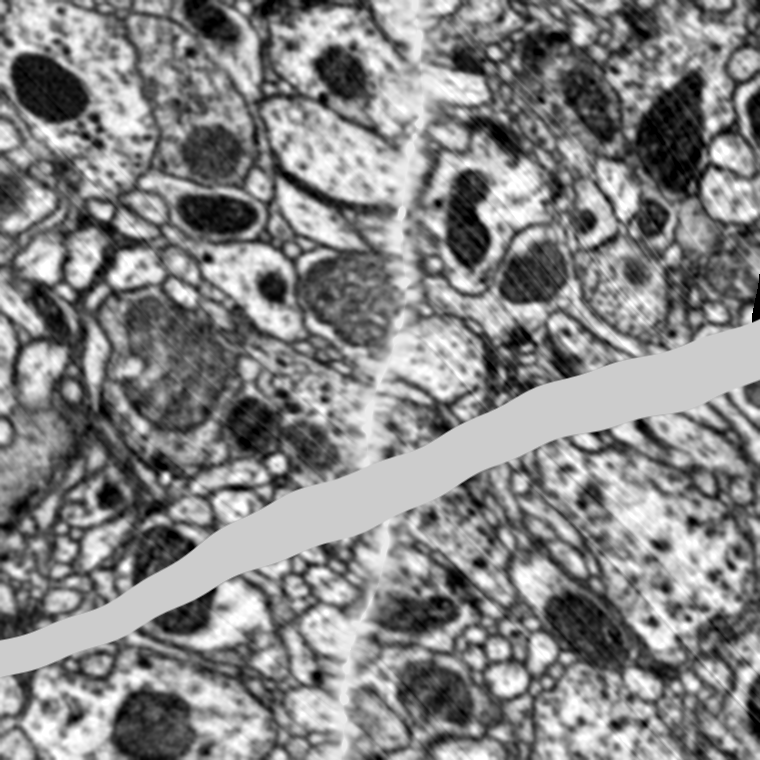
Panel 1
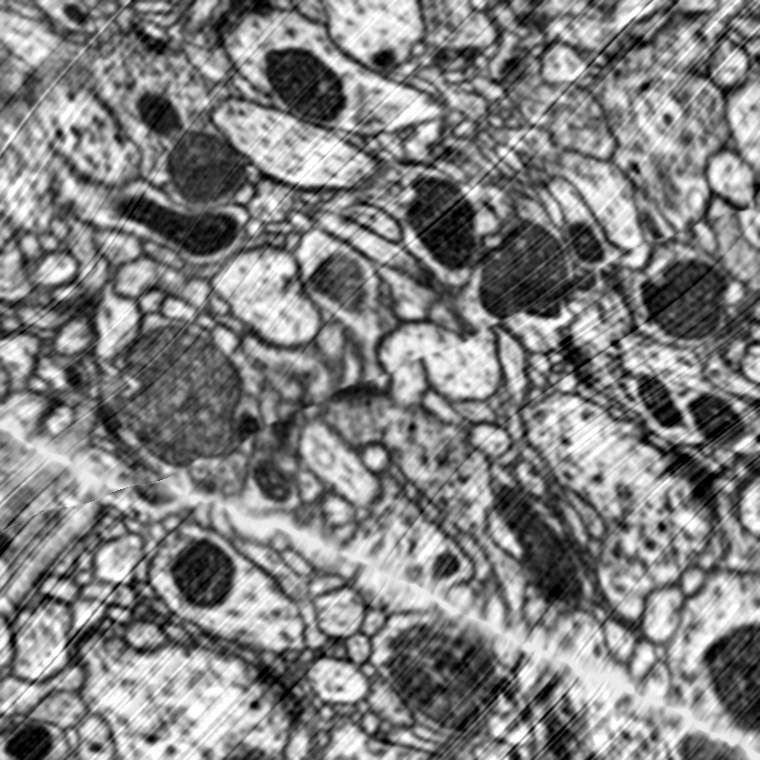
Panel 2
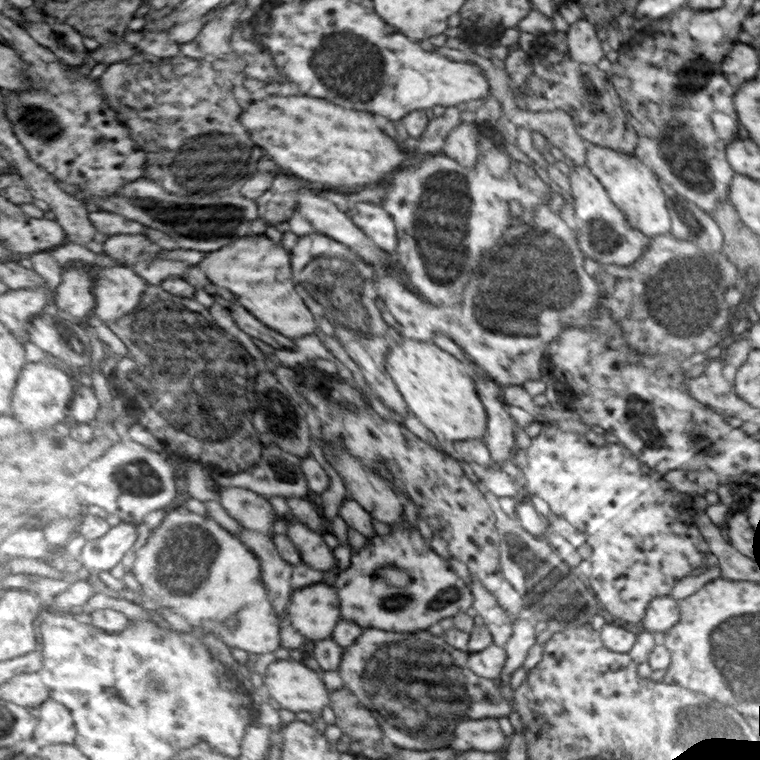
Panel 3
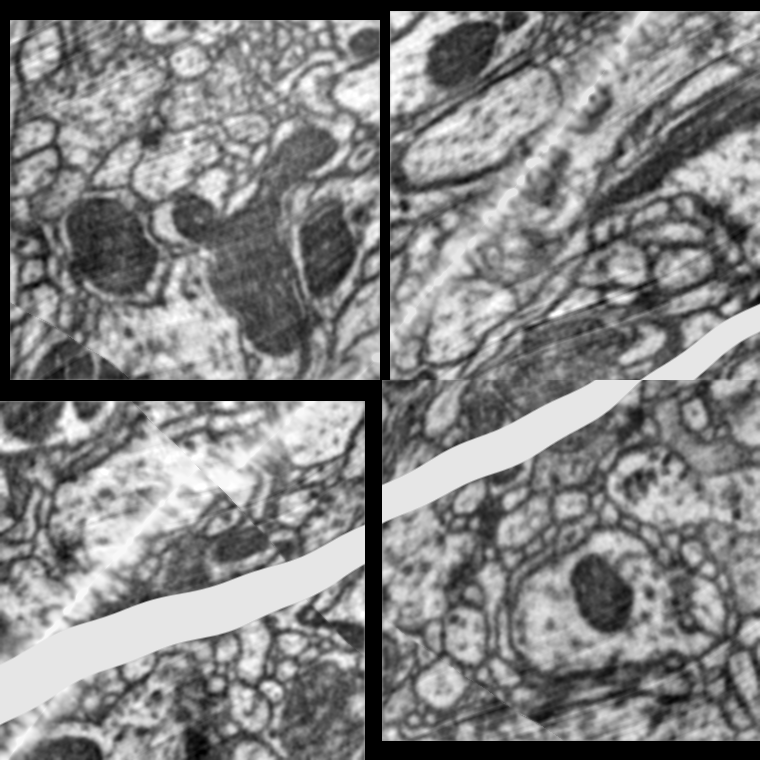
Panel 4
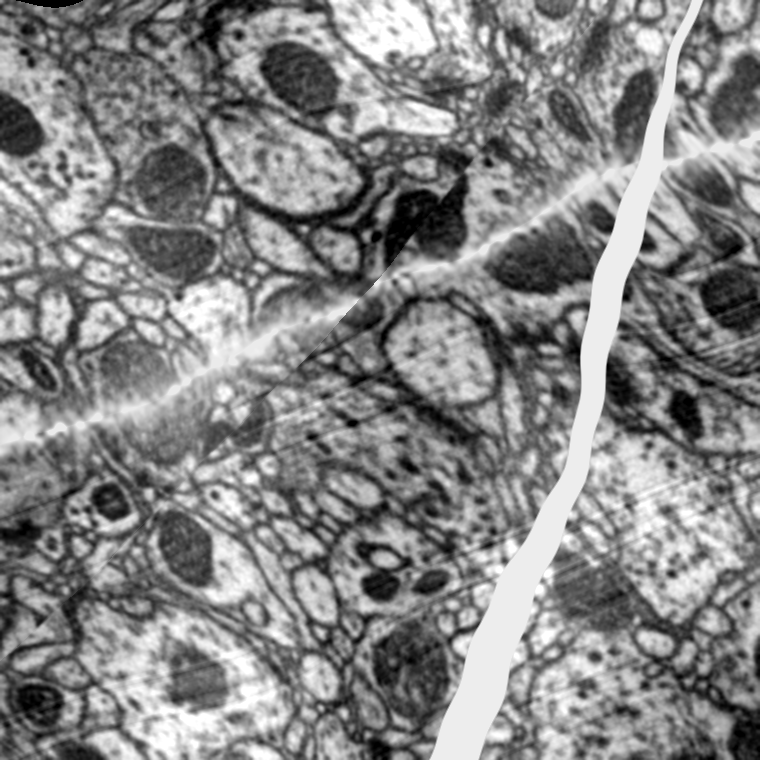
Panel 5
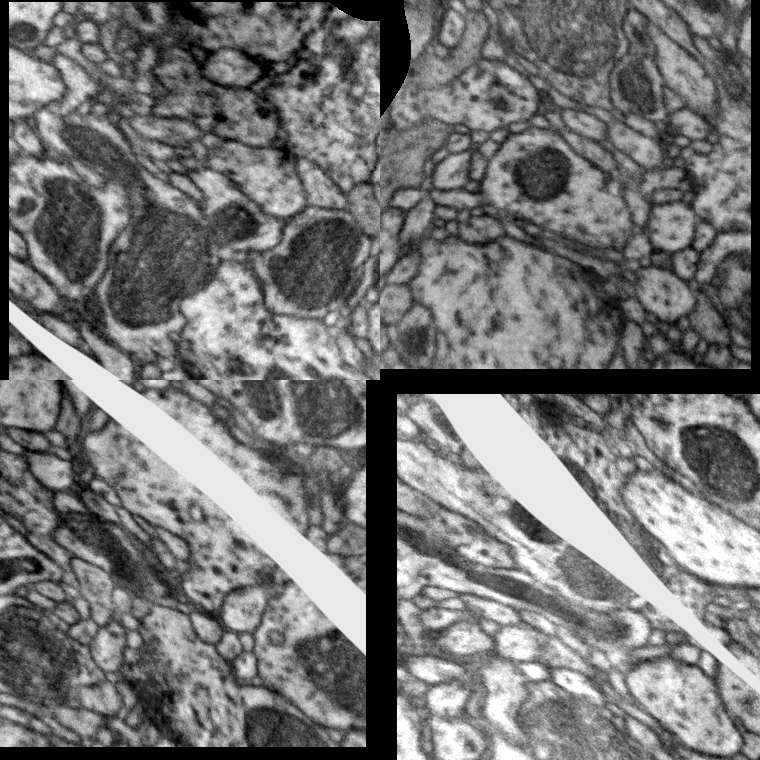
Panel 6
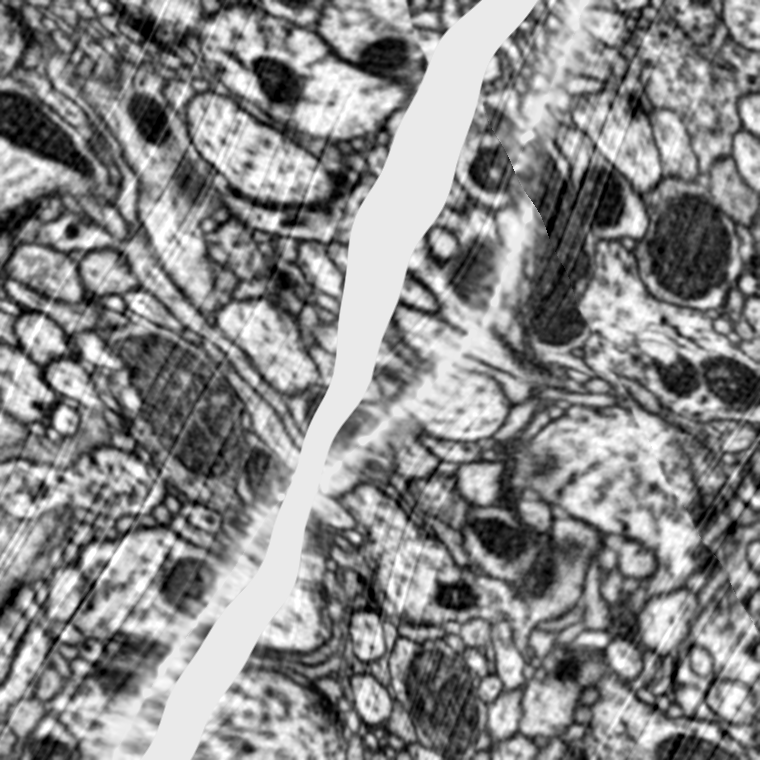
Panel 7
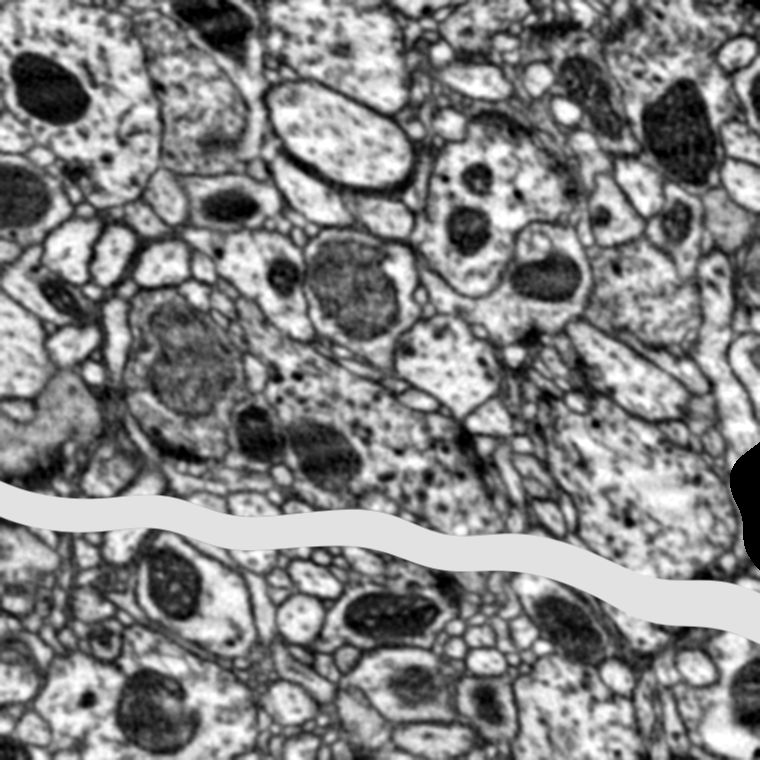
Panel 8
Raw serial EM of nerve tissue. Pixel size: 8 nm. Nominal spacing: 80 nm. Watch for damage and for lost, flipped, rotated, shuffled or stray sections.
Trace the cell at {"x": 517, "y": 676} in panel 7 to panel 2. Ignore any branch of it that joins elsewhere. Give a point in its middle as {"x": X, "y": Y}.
{"x": 452, "y": 474}

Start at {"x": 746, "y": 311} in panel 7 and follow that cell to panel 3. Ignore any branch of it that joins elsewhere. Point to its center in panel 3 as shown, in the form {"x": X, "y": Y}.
{"x": 759, "y": 380}

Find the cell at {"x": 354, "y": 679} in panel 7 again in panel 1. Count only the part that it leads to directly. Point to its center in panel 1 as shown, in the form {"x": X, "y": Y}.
{"x": 315, "y": 709}

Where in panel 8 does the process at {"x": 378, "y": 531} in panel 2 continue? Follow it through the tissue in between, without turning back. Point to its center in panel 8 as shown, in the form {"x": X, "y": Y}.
{"x": 407, "y": 607}

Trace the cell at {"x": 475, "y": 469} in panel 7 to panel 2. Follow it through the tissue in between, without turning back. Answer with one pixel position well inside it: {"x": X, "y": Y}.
{"x": 494, "y": 441}

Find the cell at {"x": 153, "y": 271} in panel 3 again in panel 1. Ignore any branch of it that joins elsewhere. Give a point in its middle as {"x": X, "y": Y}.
{"x": 182, "y": 266}

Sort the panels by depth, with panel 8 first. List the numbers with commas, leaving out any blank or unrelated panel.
8, 1, 5, 3, 2, 6, 4, 7

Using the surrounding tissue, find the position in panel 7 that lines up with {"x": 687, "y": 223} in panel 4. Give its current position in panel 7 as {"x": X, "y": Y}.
{"x": 46, "y": 226}

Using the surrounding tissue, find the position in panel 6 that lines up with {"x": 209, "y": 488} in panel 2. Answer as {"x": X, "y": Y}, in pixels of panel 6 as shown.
{"x": 575, "y": 100}

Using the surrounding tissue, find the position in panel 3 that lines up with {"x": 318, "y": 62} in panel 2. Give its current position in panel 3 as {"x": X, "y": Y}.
{"x": 360, "y": 39}

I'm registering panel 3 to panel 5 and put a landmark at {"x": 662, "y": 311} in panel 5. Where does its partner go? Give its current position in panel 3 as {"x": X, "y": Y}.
{"x": 608, "y": 313}

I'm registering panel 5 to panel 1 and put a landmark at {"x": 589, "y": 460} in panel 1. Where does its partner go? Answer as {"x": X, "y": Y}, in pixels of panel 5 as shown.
{"x": 617, "y": 438}

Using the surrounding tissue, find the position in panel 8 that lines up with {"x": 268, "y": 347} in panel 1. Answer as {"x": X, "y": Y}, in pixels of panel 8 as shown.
{"x": 280, "y": 346}

